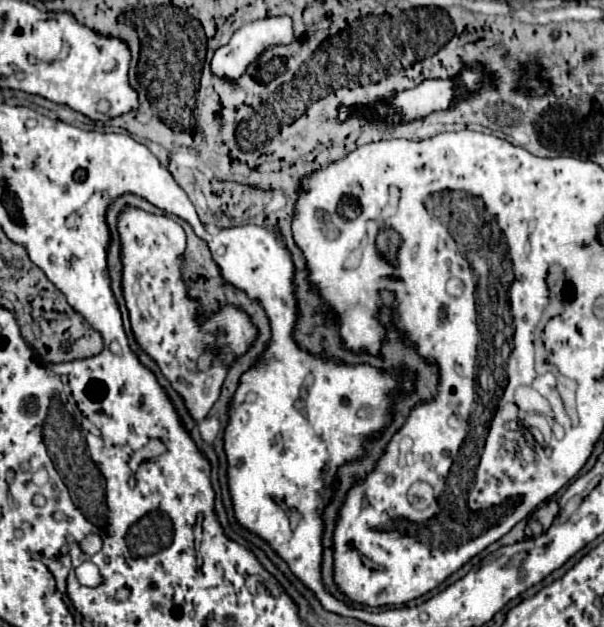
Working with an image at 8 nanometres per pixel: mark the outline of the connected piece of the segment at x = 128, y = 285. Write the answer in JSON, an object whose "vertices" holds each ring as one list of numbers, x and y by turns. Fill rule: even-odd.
{"vertices":[[132,205,120,211,116,223,122,243,122,297,130,313,136,343,158,363,162,375,170,381,172,389,182,397,190,417,198,423,220,397,228,365,234,357,246,353,256,329,250,317,236,307,222,307,220,313,200,323,196,321,198,303,186,297,186,285,180,273,186,235,178,223,166,215,154,215],[218,329,222,329,222,335,218,335],[206,349,212,351,212,367,206,373,196,371,196,357]]}

